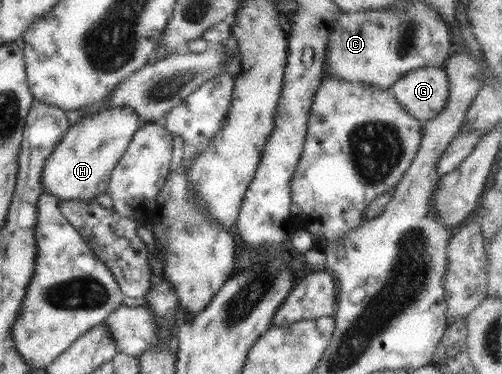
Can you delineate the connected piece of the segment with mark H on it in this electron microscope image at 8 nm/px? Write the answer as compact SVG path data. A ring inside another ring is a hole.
M129 106L109 107L71 124L55 151L48 155L40 173L43 191L54 195L59 201L96 201L97 195L108 191L112 171L119 165L141 124L138 112Z

